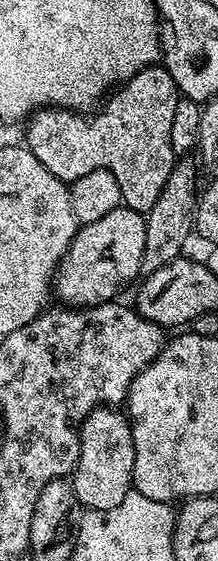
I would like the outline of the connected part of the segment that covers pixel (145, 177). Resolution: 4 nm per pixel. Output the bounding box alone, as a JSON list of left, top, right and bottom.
[26,64,180,214]

